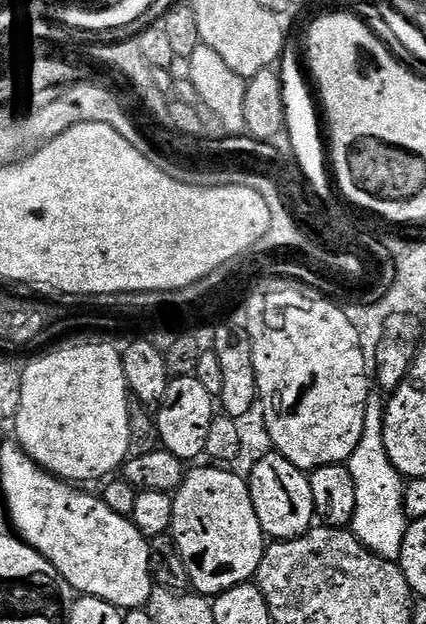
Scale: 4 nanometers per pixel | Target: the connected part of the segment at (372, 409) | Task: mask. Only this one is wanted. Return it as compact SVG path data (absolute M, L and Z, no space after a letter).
M374 398L367 402L364 432L360 436L360 444L356 444L356 452L352 452L348 463L352 481L356 484L356 512L352 532L373 554L379 554L389 562L397 562L404 548L408 519L405 512L403 475L399 474L384 448L382 429L385 419L385 401Z

